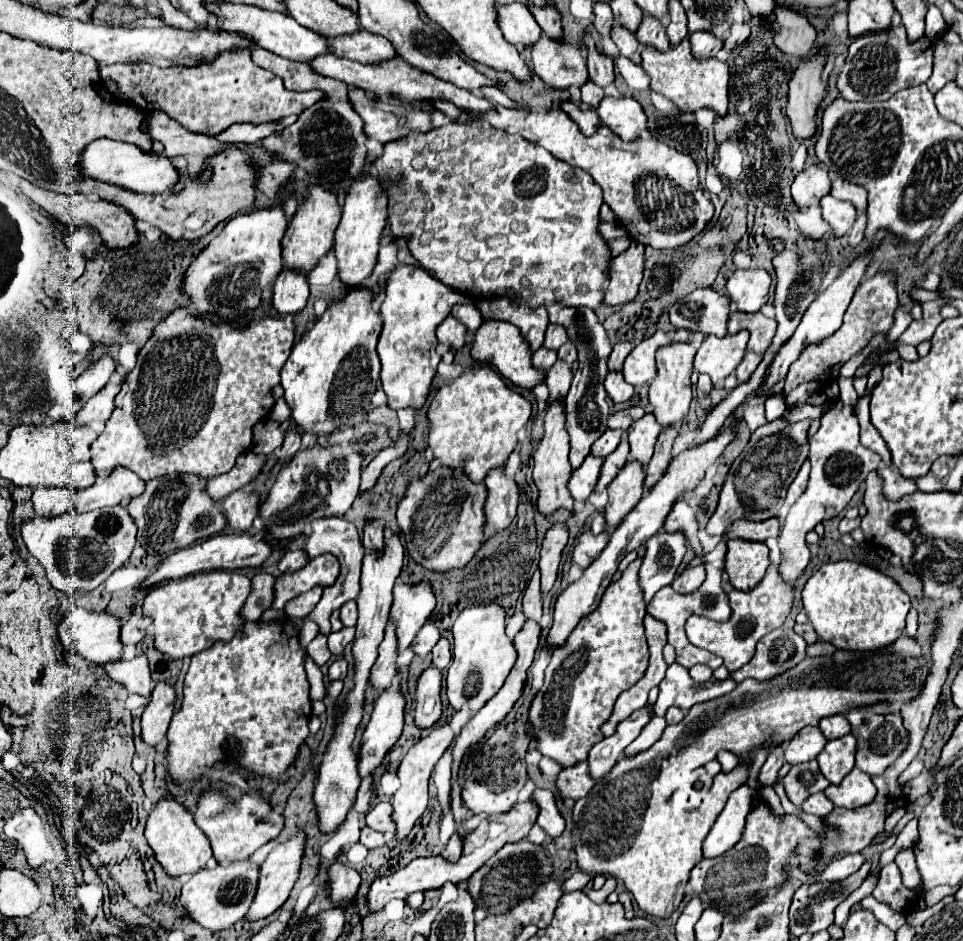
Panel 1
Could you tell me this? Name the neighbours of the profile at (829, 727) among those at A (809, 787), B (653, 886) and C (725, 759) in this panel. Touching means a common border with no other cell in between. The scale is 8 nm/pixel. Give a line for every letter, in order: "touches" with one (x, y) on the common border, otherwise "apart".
A: apart
B: touches (828, 715)
C: apart

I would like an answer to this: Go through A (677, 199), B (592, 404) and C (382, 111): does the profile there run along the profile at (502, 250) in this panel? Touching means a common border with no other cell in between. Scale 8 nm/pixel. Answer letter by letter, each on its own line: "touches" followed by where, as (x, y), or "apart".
A: touches (550, 153)
B: touches (571, 306)
C: touches (407, 133)

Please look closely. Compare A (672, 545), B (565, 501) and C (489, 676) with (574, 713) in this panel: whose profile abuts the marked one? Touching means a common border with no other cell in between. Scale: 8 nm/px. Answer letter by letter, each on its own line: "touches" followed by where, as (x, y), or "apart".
A: touches (638, 583)
B: apart
C: apart

